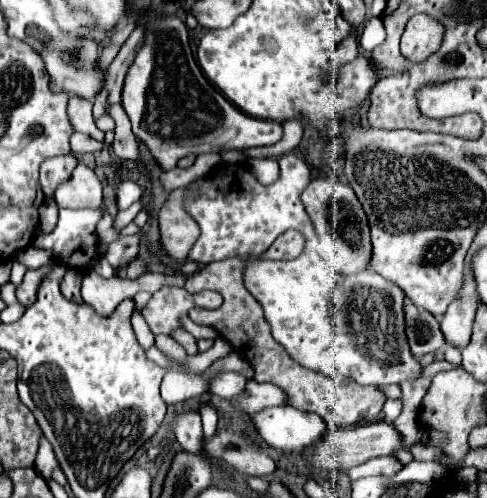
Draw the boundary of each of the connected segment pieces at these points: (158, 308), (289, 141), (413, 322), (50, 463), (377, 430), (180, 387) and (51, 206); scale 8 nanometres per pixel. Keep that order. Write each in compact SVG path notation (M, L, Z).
M162 288L152 294L152 300L142 310L154 334L172 334L182 328L180 318L192 308L216 308L220 304L218 292L188 294L184 288Z
M296 118L284 122L282 124L284 134L282 134L282 138L276 144L260 146L260 148L248 148L246 156L248 158L278 158L278 156L282 156L286 152L292 152L300 144L300 140L302 140L302 132L304 130L300 130L300 124L302 122L296 120Z
M408 298L404 302L404 316L406 316L408 344L415 357L434 353L434 350L446 344L438 320L430 312L416 308Z
M40 436L40 448L38 448L38 454L36 454L36 470L46 480L50 480L56 466L58 466L58 460L56 460L56 454L52 450L52 444L44 436Z
M378 420L378 422L370 422L364 426L356 426L356 428L330 428L330 432L326 434L326 440L322 440L322 448L318 448L318 464L322 464L322 468L342 468L342 472L346 472L352 466L358 466L370 458L376 456L394 456L394 452L398 450L410 450L410 446L402 440L402 434Z
M164 376L162 386L160 386L160 394L166 404L178 404L178 402L196 398L204 392L206 392L206 384L202 384L202 380L198 380L198 376L194 376L194 378L190 378L190 376Z
M46 198L46 202L42 204L42 212L40 212L40 228L42 228L42 232L54 230L56 220L58 220L58 206L56 206L54 198Z

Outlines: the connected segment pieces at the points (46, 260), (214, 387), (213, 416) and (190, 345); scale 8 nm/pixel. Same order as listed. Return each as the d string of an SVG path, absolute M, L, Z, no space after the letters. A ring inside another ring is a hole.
M26 248L26 252L18 252L18 256L14 256L14 260L20 260L22 264L26 264L28 268L40 268L44 264L50 264L50 254L46 250L40 250L40 248Z
M220 372L220 374L216 374L210 380L208 390L214 396L220 396L224 400L232 400L234 396L238 396L242 392L244 384L246 384L246 378L242 374L236 374L236 372Z
M212 402L204 404L200 410L200 416L202 416L202 424L204 424L204 436L210 438L218 428L218 406Z
M178 330L172 334L172 338L176 338L188 352L188 356L196 356L198 354L198 346L196 346L196 340L192 334L188 334L186 330Z

